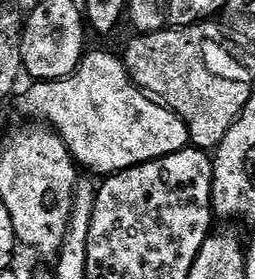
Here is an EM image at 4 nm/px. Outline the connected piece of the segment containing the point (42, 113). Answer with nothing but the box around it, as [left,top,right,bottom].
[23,51,189,178]

